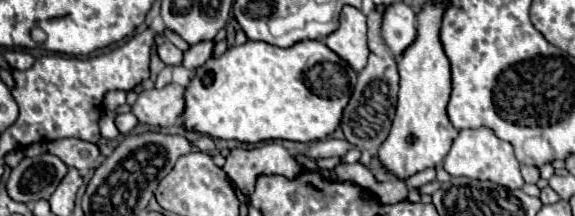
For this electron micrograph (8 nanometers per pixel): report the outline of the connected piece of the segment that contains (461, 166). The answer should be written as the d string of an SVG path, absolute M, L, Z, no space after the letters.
M480 127L480 129L462 129L460 135L454 139L450 153L444 159L444 169L452 175L464 175L472 179L486 179L492 183L498 183L508 189L520 189L524 185L524 179L520 175L520 163L514 157L512 145L508 141L498 139L490 129Z

